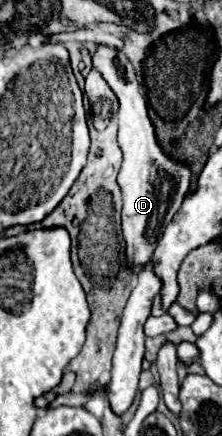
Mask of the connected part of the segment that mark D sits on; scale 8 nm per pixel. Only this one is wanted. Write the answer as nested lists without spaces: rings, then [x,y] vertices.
[[[97,46],[93,54],[93,66],[101,72],[109,88],[119,98],[119,146],[123,150],[123,164],[117,174],[117,184],[123,196],[123,238],[127,244],[127,260],[133,266],[143,266],[153,256],[157,240],[161,238],[167,222],[179,210],[191,182],[191,166],[171,158],[159,144],[155,136],[155,126],[147,112],[147,100],[143,96],[141,84],[135,76],[131,62],[115,48]]]

